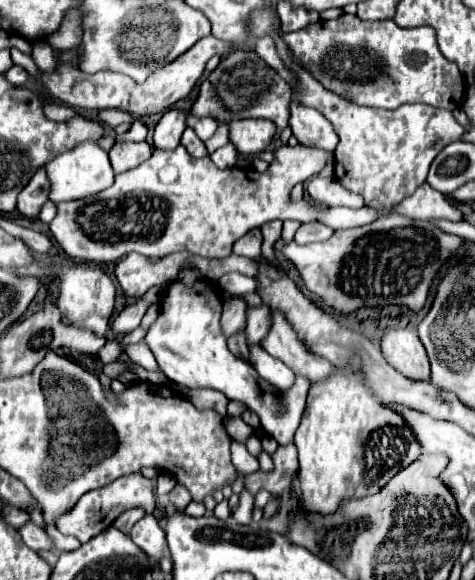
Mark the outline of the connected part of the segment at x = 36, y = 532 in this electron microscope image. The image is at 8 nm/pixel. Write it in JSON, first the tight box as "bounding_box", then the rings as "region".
{"bounding_box":[19,522,55,552],"region":[[[27,522],[21,530],[19,530],[23,542],[35,550],[35,552],[41,552],[41,550],[49,550],[49,552],[55,552],[55,544],[53,540],[47,536],[47,532],[39,526],[35,526],[33,522]]]}

